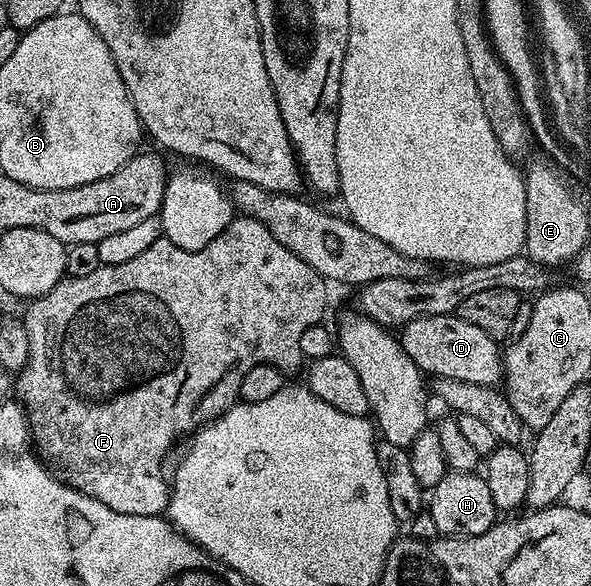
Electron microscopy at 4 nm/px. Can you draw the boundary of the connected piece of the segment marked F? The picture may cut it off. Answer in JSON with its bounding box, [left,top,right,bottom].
[23,216,326,516]

